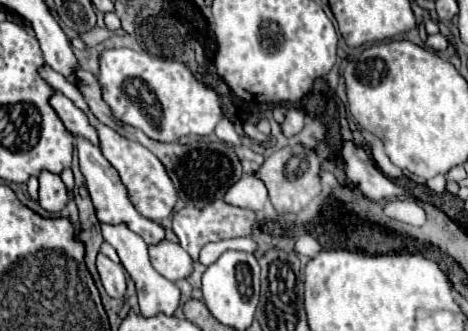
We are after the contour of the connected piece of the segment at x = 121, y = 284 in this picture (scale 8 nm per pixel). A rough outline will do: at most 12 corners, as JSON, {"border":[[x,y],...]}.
{"border":[[98,255],[100,279],[108,295],[122,299],[126,273],[120,263]]}

